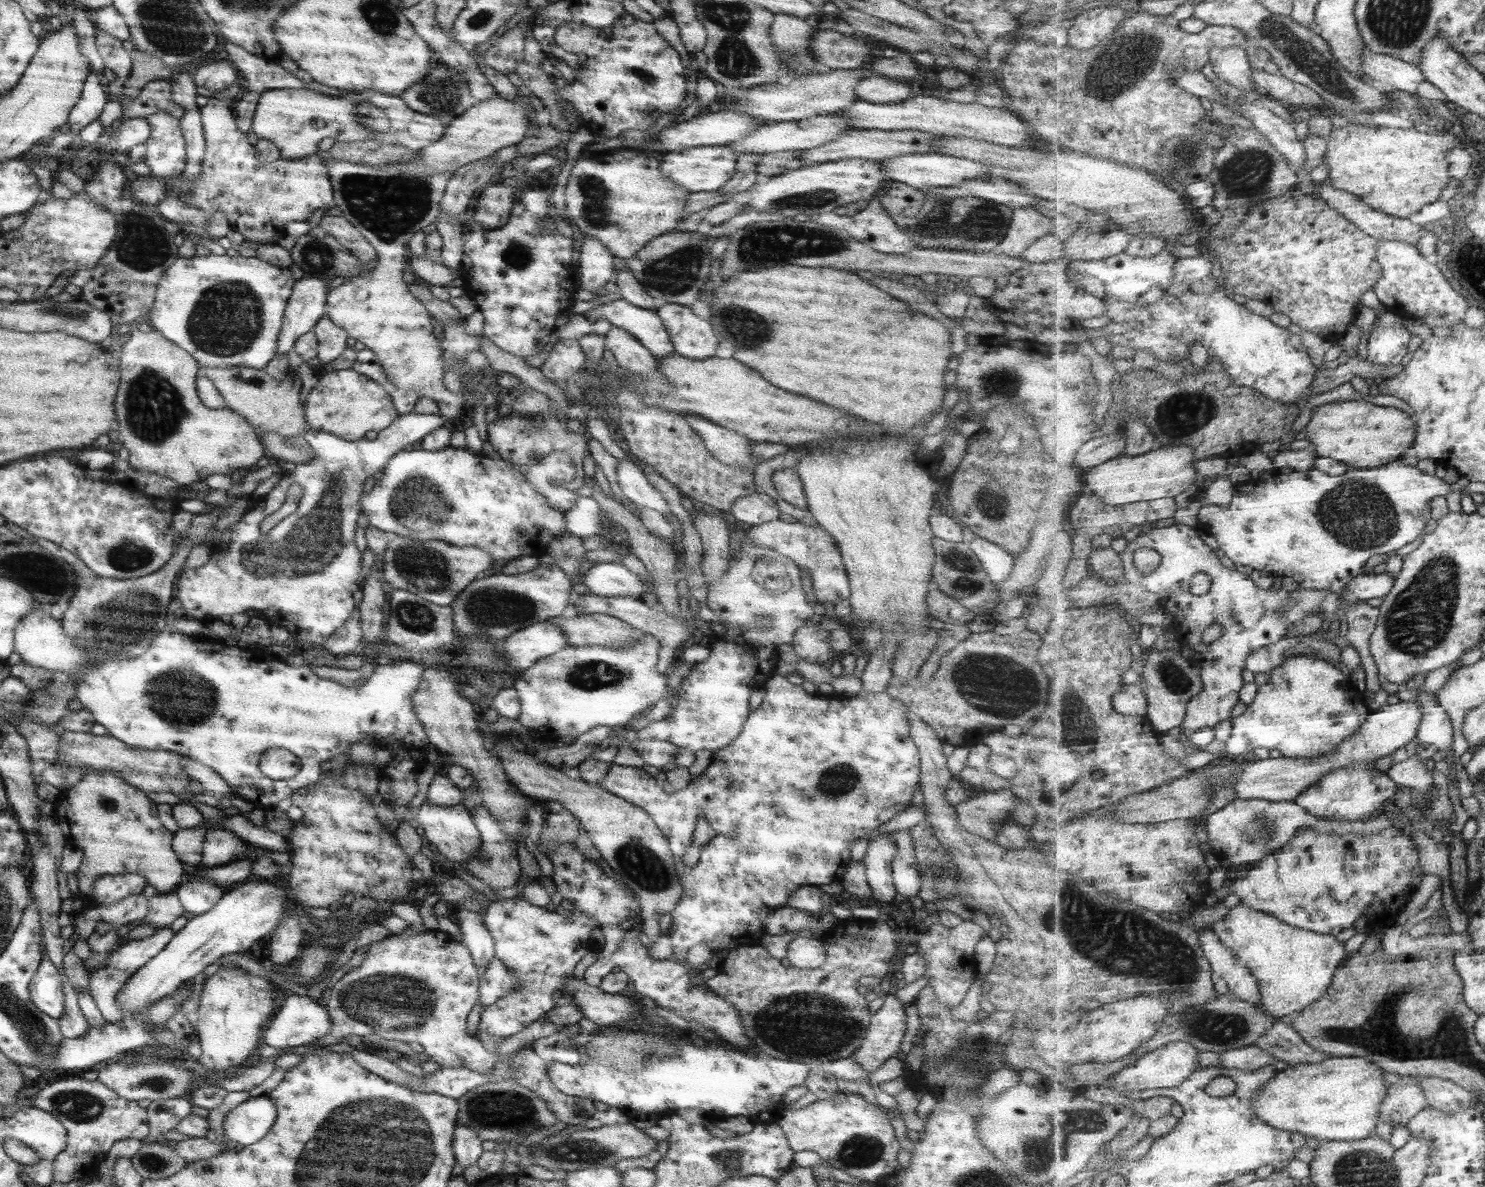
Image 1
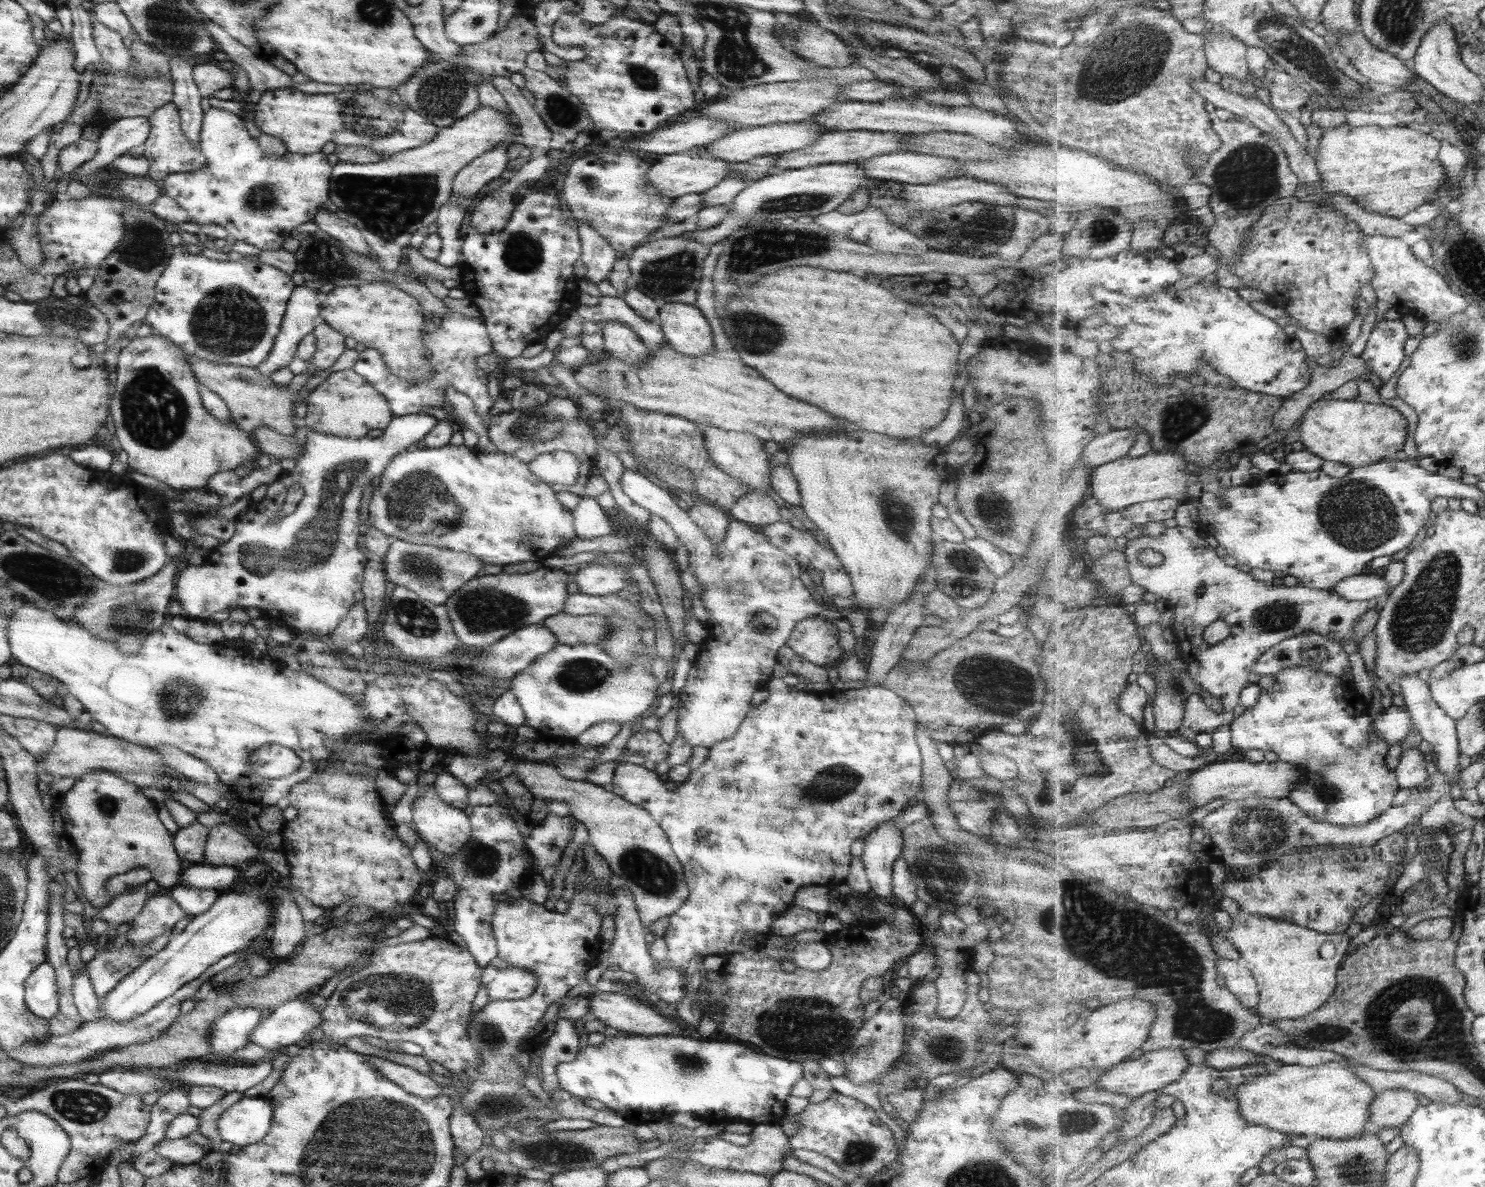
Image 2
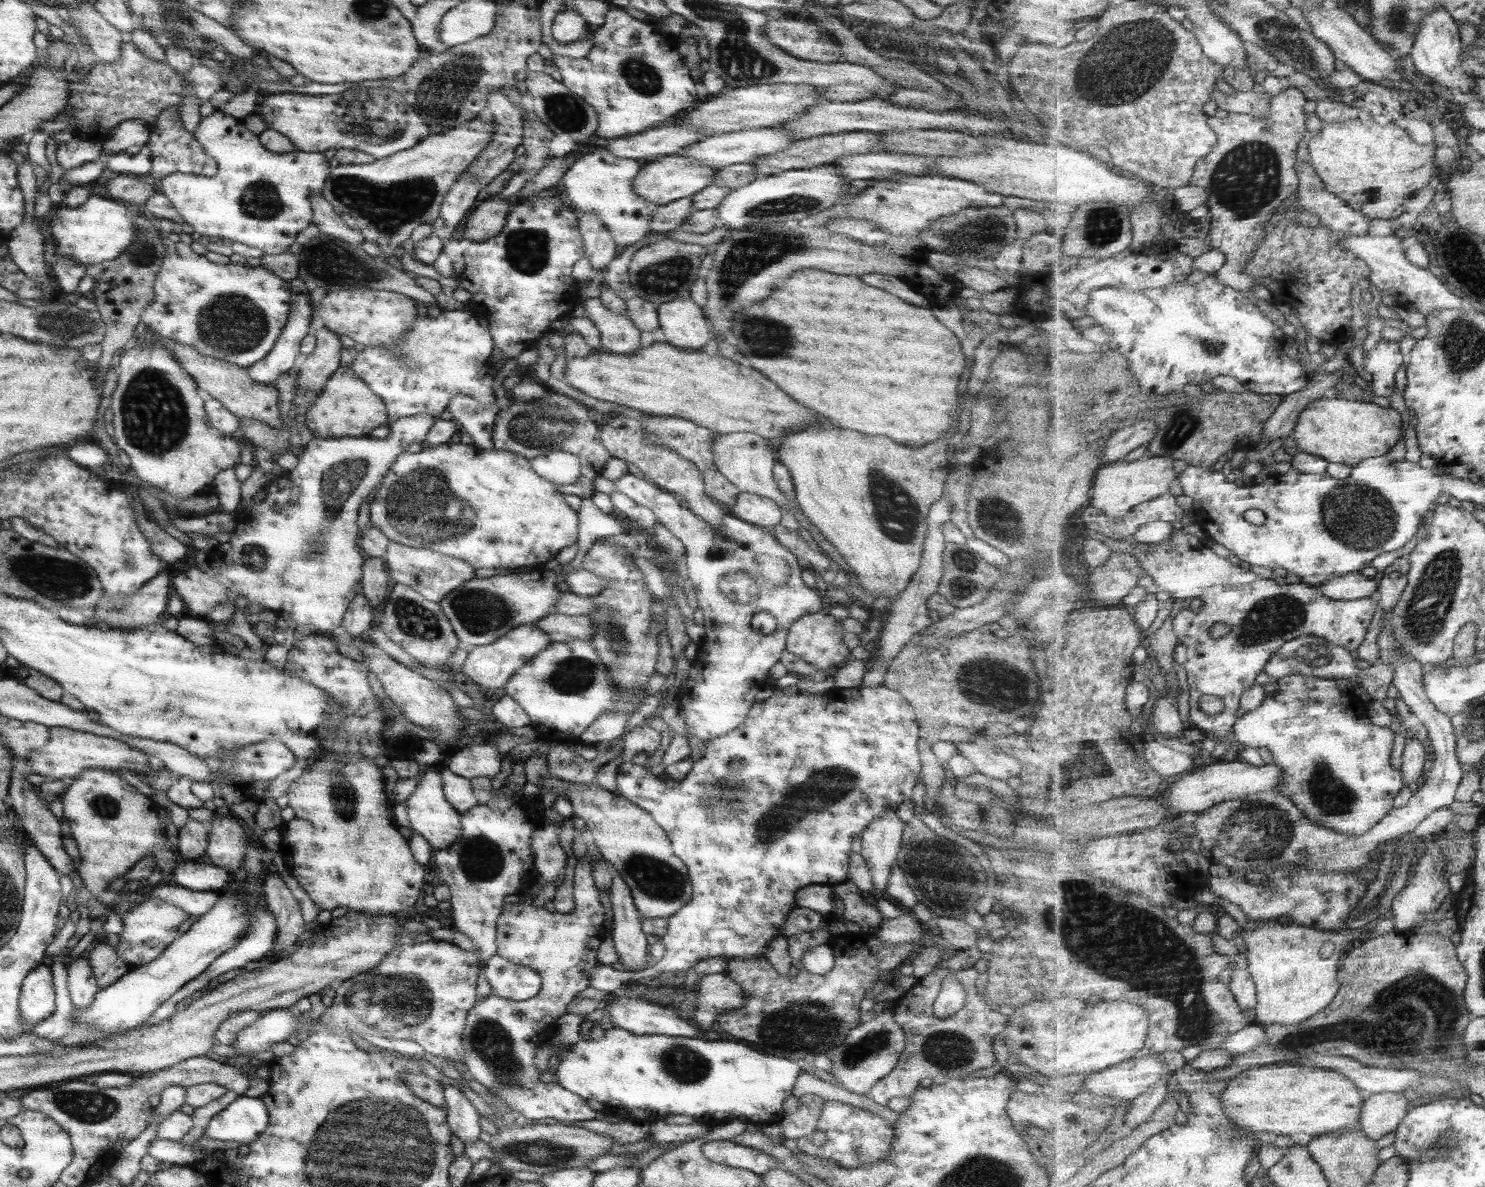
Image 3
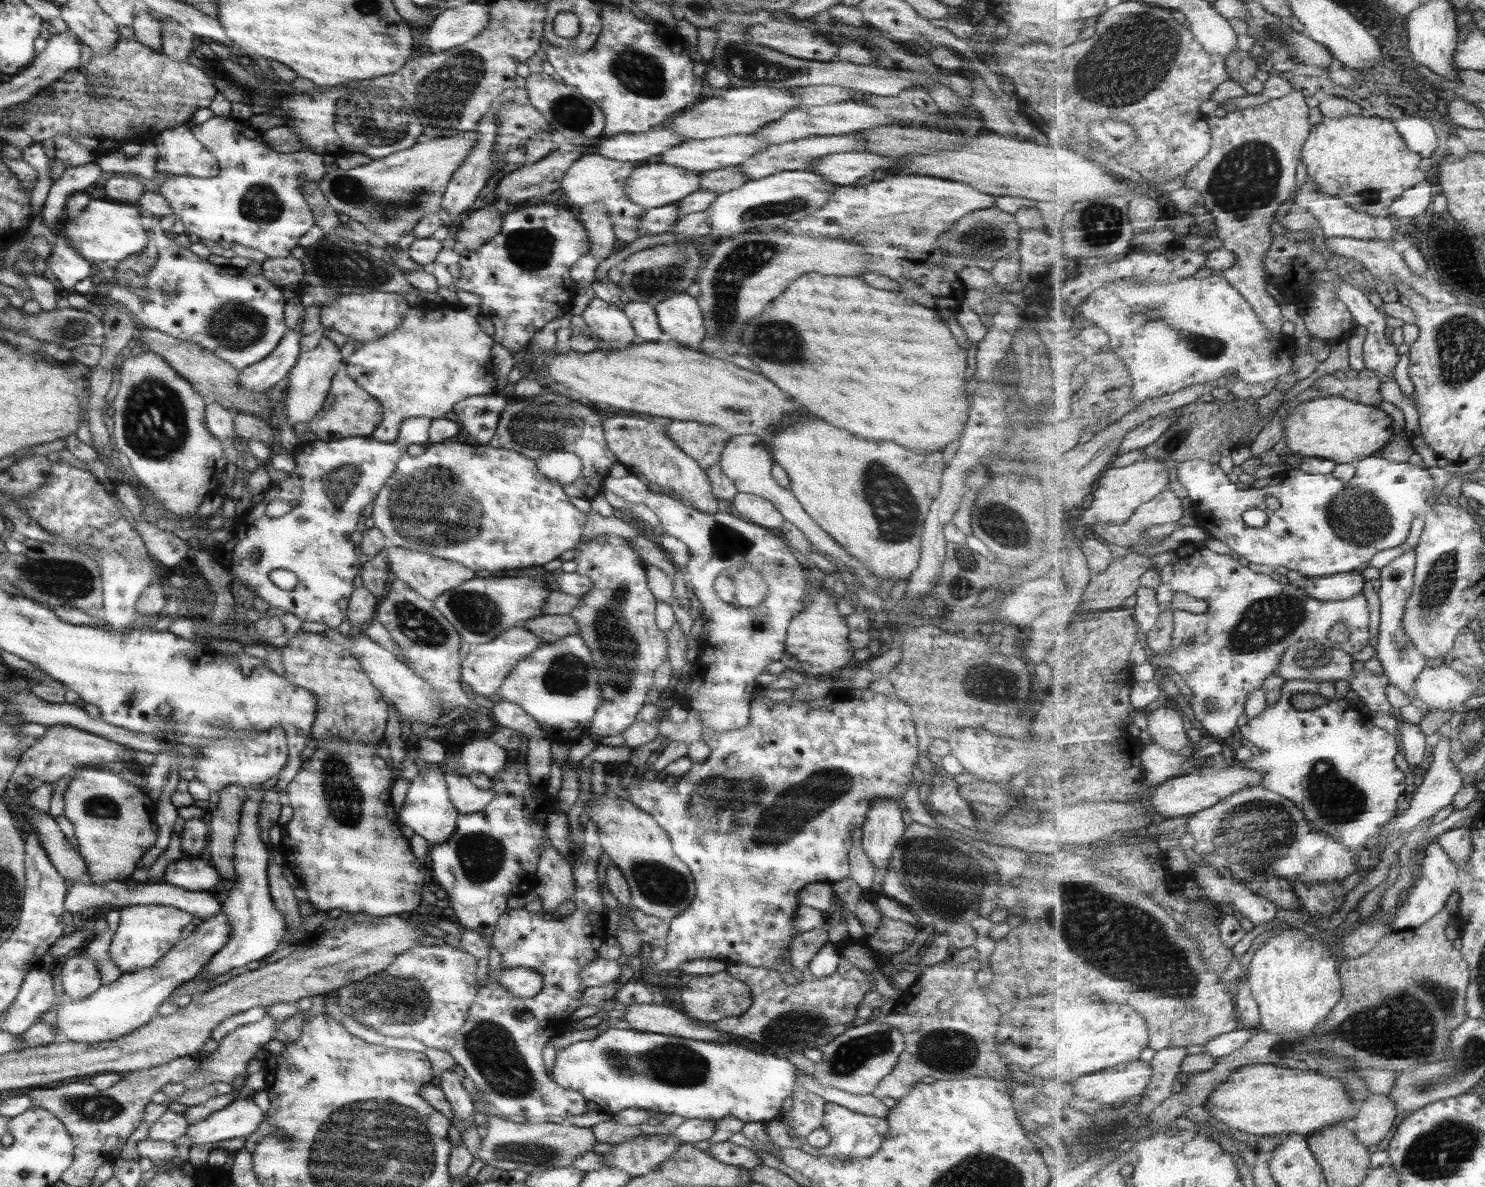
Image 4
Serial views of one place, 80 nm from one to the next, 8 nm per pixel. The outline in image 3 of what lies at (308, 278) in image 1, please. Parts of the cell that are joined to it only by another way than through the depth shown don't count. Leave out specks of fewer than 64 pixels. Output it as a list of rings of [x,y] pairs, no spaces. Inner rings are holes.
[[[297,293],[289,302],[287,322],[269,352],[246,369],[248,377],[259,384],[274,383],[275,378],[294,366],[300,354],[301,340],[309,333],[313,316],[308,294]]]

